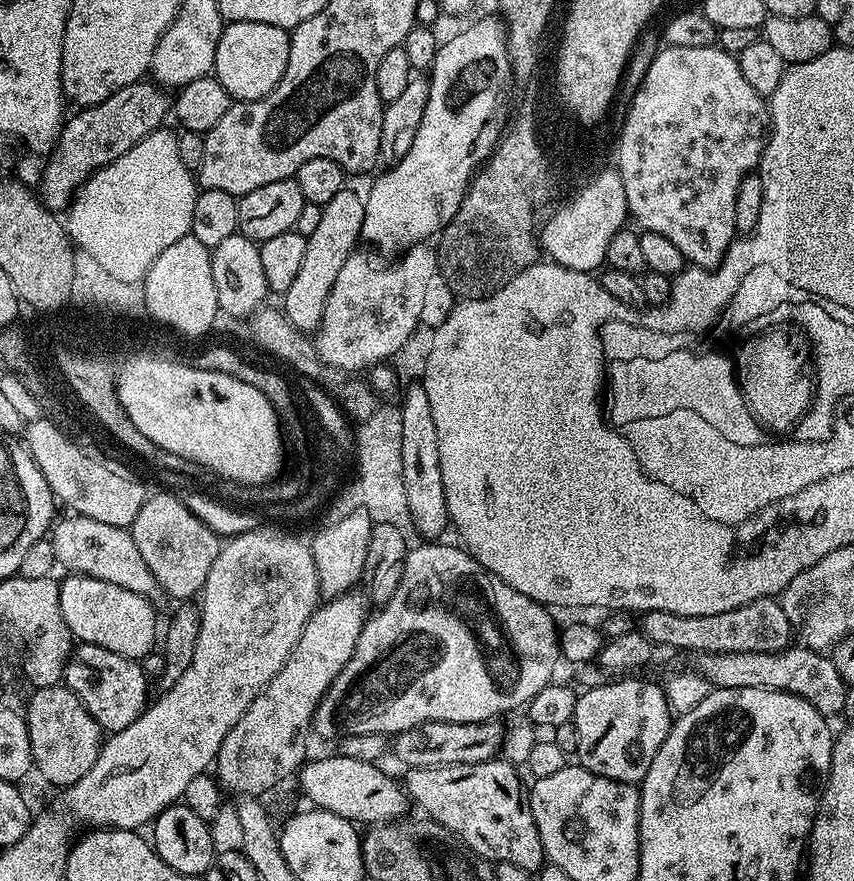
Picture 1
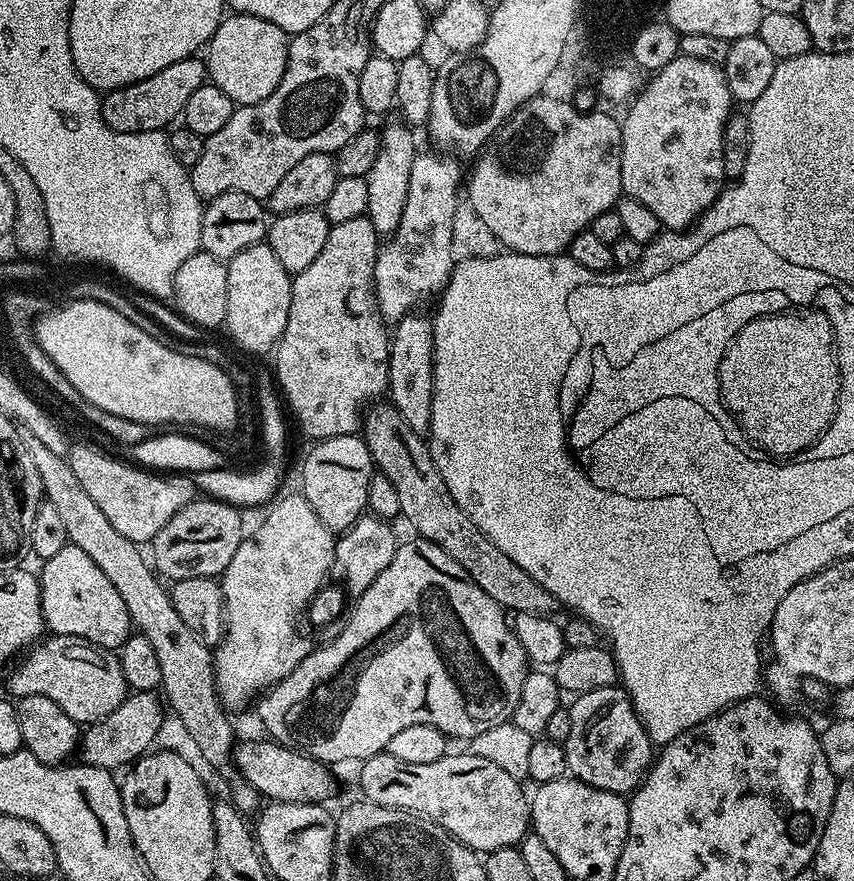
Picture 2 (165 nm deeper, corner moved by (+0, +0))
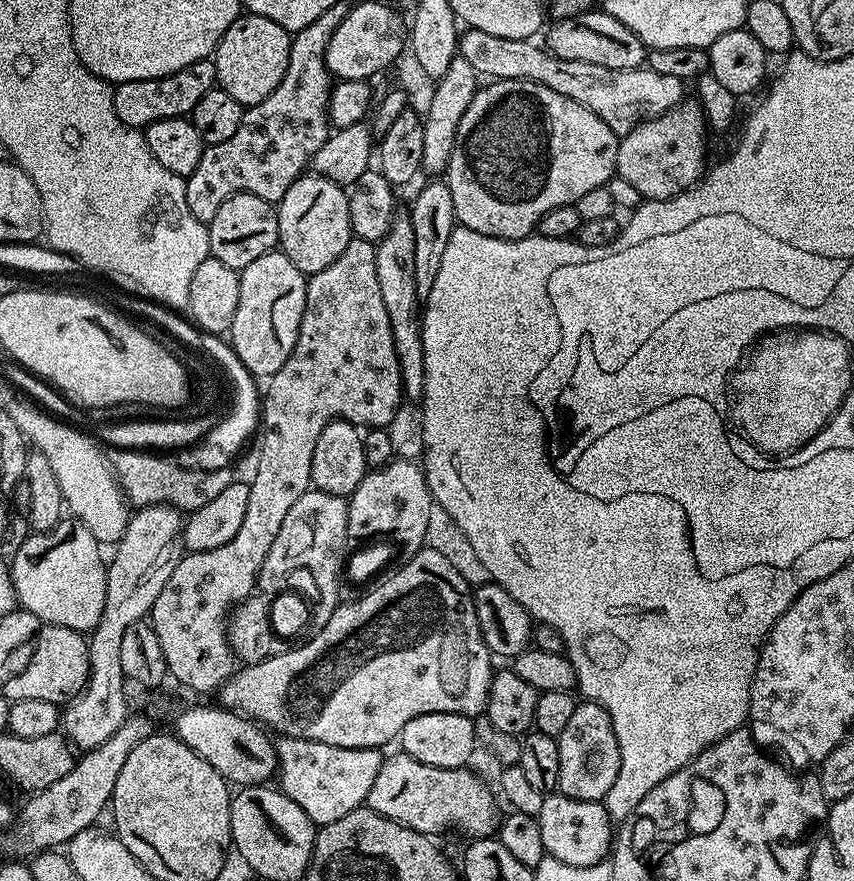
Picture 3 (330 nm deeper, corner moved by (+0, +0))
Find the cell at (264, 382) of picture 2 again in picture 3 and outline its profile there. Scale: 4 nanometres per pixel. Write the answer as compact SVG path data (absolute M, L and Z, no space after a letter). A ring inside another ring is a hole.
M115 293L113 305L124 314L132 315L136 318L150 320L165 329L166 332L181 341L181 343L191 349L203 352L205 355L223 371L228 379L228 384L232 386L232 404L230 412L220 422L219 420L212 426L211 430L202 437L196 444L187 448L179 449L174 456L176 463L183 468L218 470L231 467L234 458L241 452L248 438L255 435L259 429L259 422L262 418L262 400L260 388L256 386L255 377L246 370L242 360L238 358L237 352L232 348L231 343L217 333L205 332L189 319L180 317L177 311L165 308L164 305L157 304L145 297L134 297L131 293ZM136 315L136 316L135 316ZM229 378L230 382L229 382ZM256 383L256 384L255 384Z

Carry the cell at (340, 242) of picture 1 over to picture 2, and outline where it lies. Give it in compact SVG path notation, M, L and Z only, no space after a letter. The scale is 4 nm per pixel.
M368 215L338 222L329 227L318 258L314 258L306 270L292 276L290 318L286 318L286 330L274 349L274 377L286 401L287 411L290 416L292 411L301 434L308 442L359 433L362 413L388 391L390 332L387 327L384 329L386 320L377 311L373 292L375 260L381 245L382 236L376 232Z

